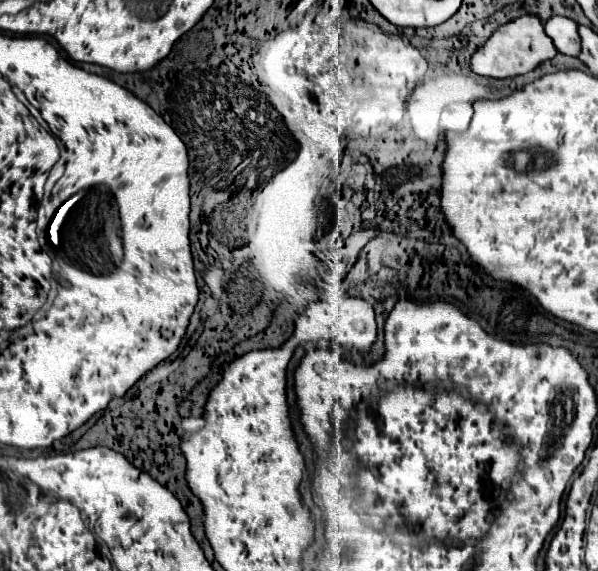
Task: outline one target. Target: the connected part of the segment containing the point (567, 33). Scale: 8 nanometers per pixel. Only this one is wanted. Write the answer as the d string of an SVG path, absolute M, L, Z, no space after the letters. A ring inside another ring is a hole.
M550 17L544 25L544 33L552 39L554 47L562 55L576 57L580 51L580 37L578 25L566 17Z

